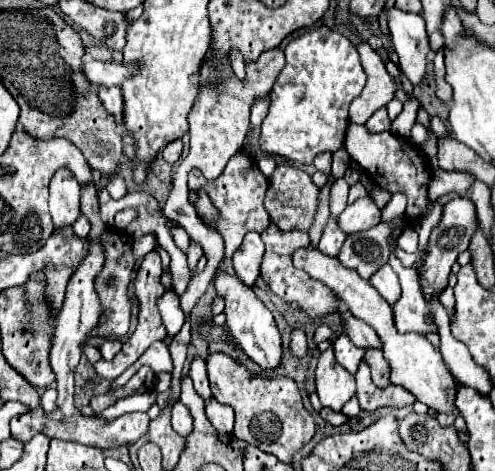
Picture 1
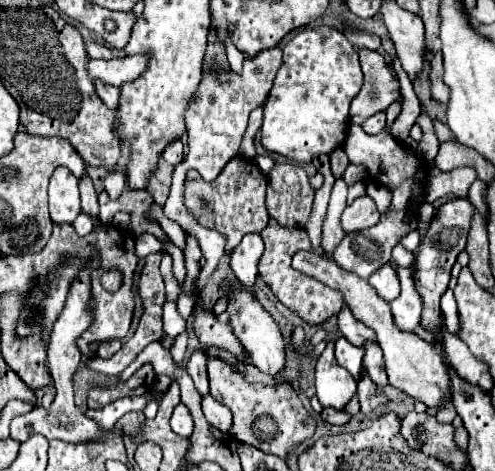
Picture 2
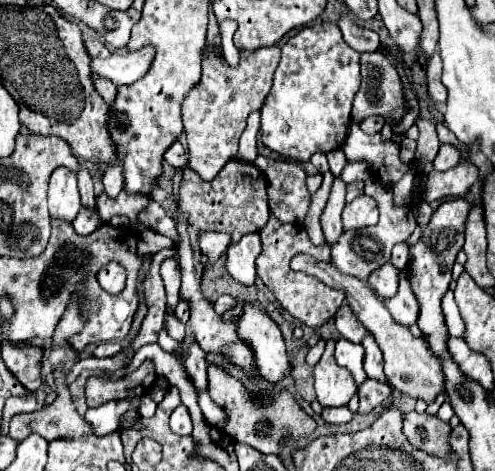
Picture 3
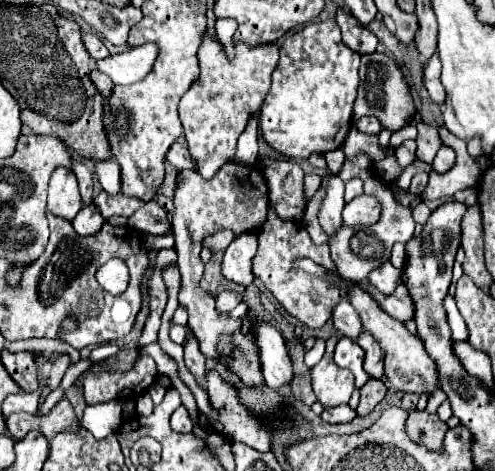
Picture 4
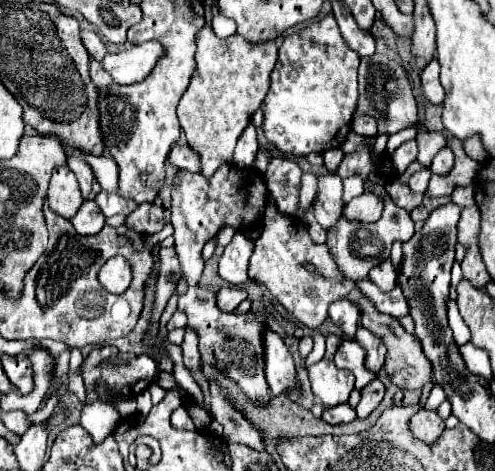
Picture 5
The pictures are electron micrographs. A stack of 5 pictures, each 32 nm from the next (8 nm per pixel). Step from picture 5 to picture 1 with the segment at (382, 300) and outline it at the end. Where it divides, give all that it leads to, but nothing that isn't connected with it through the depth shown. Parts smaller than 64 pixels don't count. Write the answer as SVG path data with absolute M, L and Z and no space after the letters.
M392 256L392 268L398 272L402 284L402 296L392 304L398 332L436 332L438 330L436 324L426 316L428 306L420 292L418 272L404 268L394 256Z

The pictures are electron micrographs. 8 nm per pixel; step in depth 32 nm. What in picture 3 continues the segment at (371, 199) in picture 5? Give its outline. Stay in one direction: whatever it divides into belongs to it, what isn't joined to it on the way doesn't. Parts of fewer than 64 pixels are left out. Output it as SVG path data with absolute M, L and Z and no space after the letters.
M366 194L354 198L350 204L346 204L346 208L342 212L342 222L344 222L346 230L376 224L378 222L378 204L376 204L376 200L366 196Z

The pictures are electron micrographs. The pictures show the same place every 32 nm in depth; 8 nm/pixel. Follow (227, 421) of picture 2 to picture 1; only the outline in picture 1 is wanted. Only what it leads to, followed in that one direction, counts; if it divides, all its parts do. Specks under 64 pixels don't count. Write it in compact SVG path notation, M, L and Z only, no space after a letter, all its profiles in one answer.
M212 398L212 400L206 400L204 404L206 404L206 406L204 406L206 416L208 416L208 420L212 422L212 426L214 426L218 432L222 432L222 434L232 432L232 428L234 428L234 410L232 410L230 406L226 406L226 404L216 402L214 398Z

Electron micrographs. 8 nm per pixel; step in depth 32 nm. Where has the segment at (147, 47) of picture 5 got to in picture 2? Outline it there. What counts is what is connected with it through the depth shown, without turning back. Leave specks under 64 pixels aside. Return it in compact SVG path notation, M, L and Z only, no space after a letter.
M132 54L132 56L114 56L110 60L90 60L88 72L92 80L104 80L114 86L122 86L124 82L132 82L146 70L148 54Z

